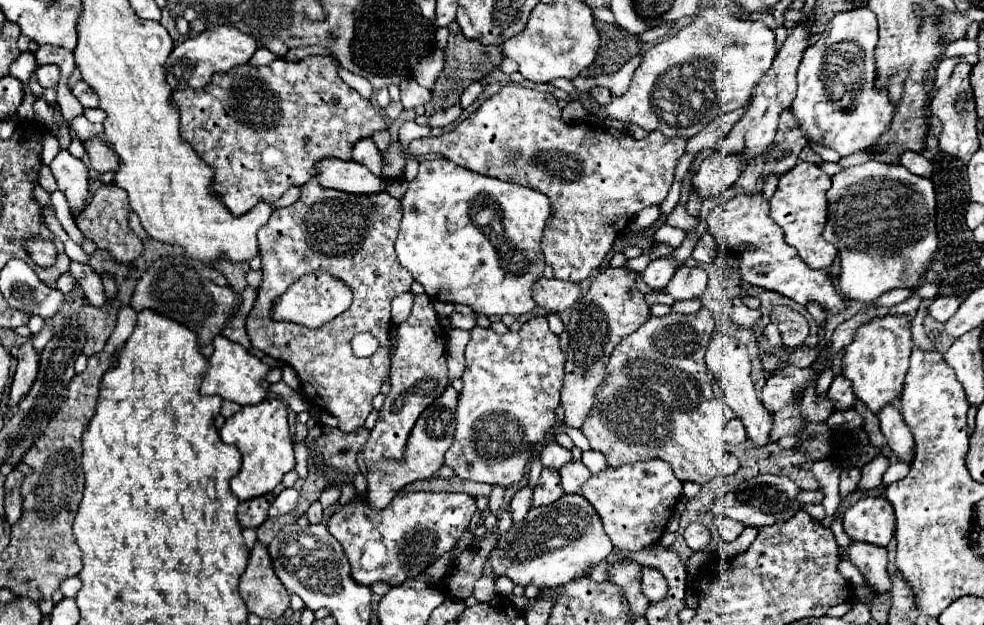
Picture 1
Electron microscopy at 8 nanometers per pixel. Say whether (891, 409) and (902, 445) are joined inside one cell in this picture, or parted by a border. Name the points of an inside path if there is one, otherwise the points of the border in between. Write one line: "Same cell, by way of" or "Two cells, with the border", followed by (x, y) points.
Same cell, by way of (900, 427)

